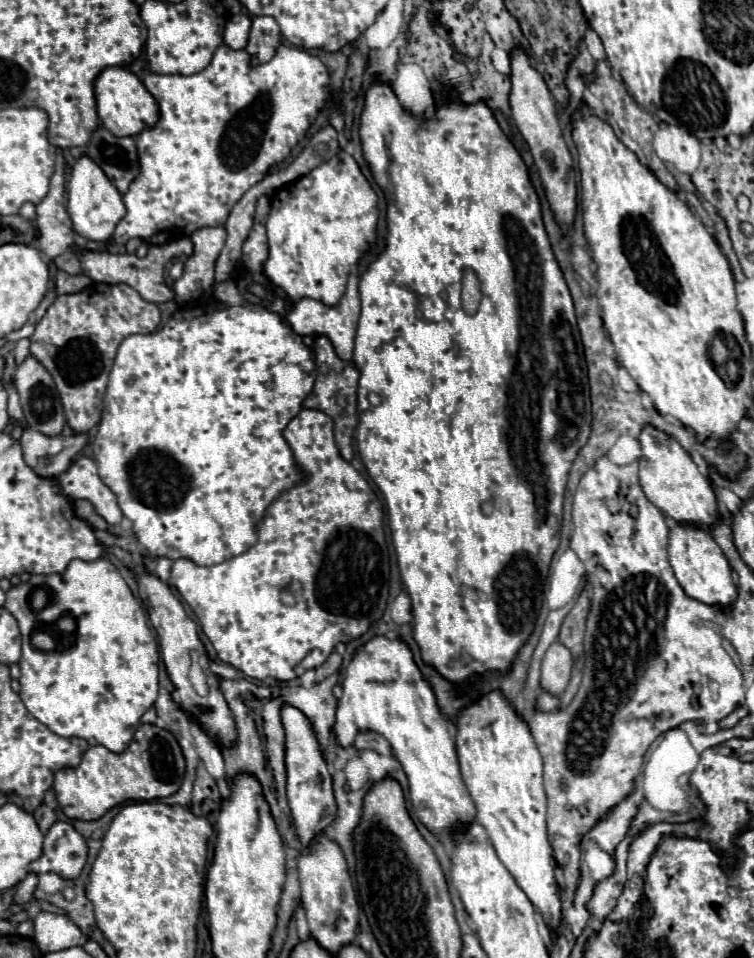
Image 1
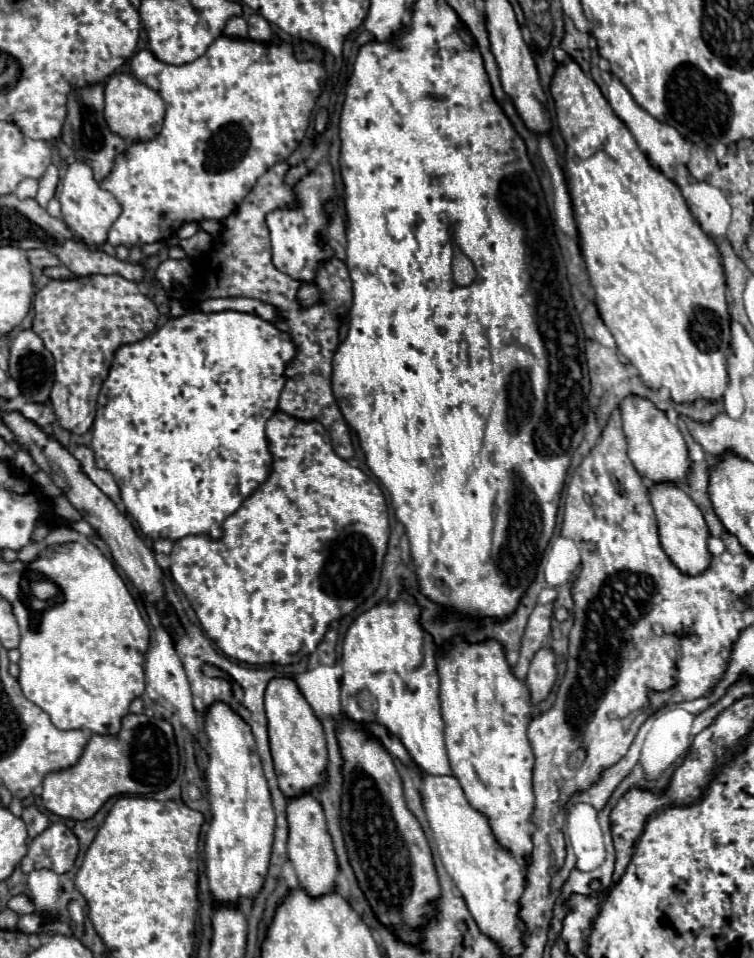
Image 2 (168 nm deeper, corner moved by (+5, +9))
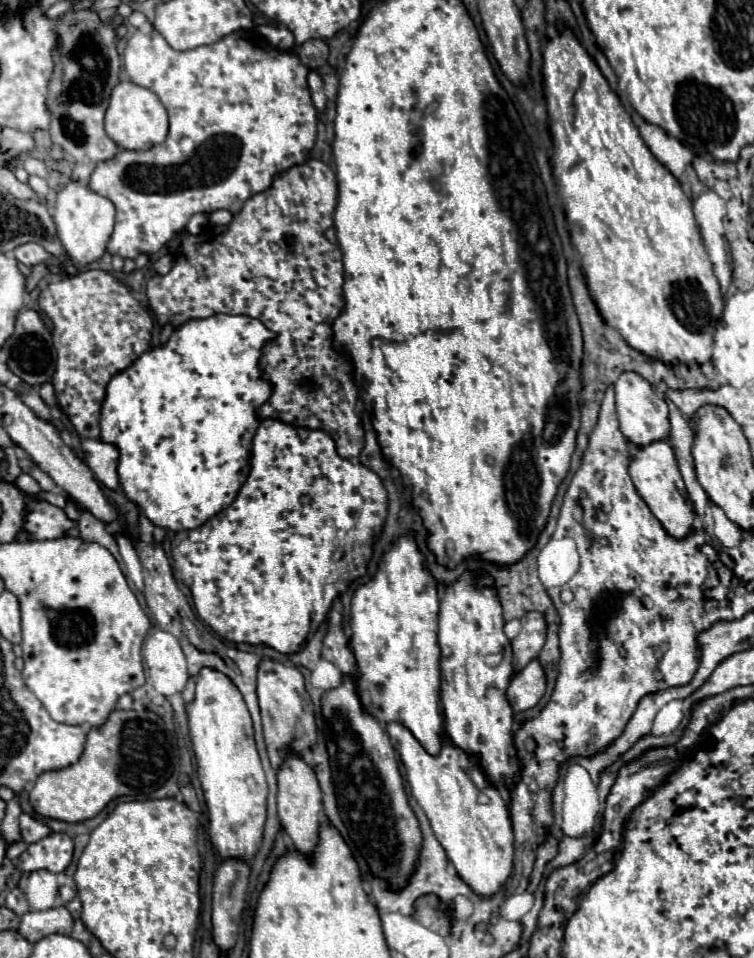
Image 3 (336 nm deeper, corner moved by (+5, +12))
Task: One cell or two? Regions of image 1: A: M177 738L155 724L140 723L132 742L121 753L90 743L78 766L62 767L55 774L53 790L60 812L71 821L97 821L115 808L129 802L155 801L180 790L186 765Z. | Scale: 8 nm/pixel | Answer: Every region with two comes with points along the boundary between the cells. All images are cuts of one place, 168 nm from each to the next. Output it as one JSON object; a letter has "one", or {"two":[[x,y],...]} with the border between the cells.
{"A":"one"}

